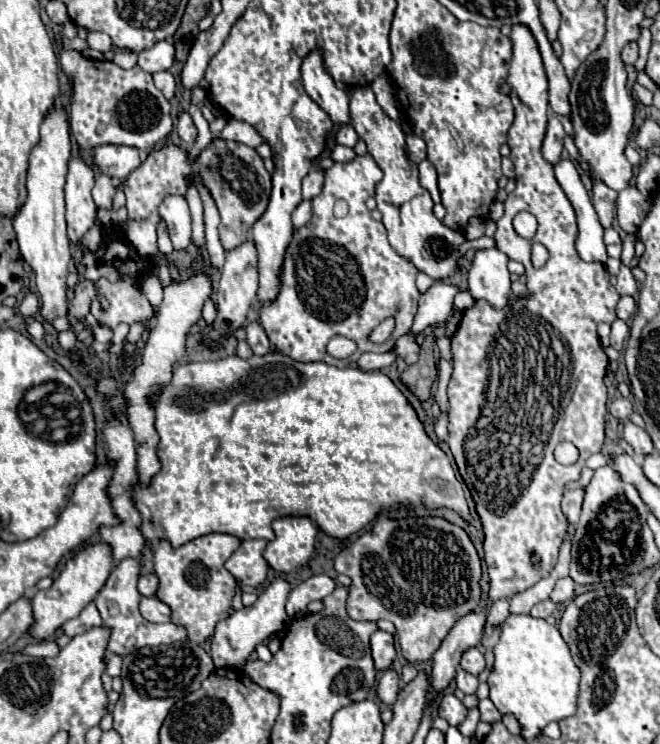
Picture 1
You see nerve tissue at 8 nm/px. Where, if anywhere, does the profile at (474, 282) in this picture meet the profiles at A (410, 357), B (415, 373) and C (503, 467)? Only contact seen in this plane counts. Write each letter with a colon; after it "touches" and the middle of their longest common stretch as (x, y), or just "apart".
A: apart
B: apart
C: touches (502, 251)

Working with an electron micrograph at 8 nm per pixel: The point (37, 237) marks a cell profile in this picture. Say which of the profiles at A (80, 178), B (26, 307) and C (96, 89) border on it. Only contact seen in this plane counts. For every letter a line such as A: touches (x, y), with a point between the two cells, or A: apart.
A: touches (65, 201)
B: touches (38, 299)
C: touches (69, 123)

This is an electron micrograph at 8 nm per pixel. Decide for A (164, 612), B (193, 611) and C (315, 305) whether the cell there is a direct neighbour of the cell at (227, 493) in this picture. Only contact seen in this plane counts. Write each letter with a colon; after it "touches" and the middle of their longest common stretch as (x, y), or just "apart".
A: apart
B: touches (199, 536)
C: touches (312, 361)

